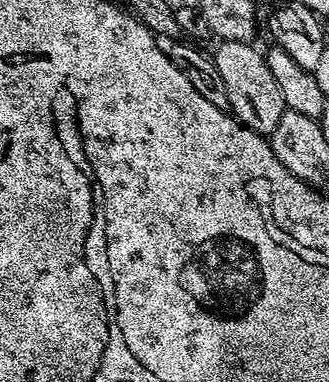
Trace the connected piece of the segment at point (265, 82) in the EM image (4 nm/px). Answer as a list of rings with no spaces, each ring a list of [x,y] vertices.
[[[220,41],[217,46],[214,60],[218,75],[222,75],[222,84],[226,86],[226,99],[232,116],[258,134],[272,134],[285,108],[282,87],[278,87],[274,74],[270,72],[264,53],[256,50],[255,44],[246,41]]]

